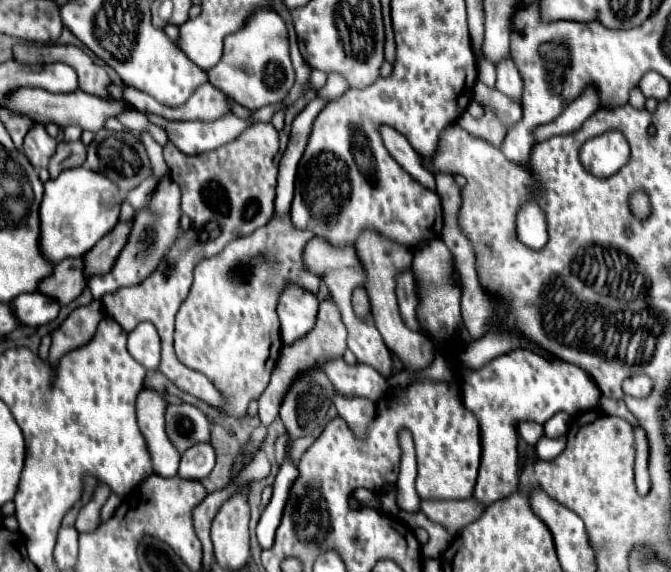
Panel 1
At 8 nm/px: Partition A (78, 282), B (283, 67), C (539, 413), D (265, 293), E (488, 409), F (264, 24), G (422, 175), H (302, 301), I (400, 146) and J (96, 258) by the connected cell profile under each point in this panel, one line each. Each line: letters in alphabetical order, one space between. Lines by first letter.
A
B F
C E
D
G I
H
J

